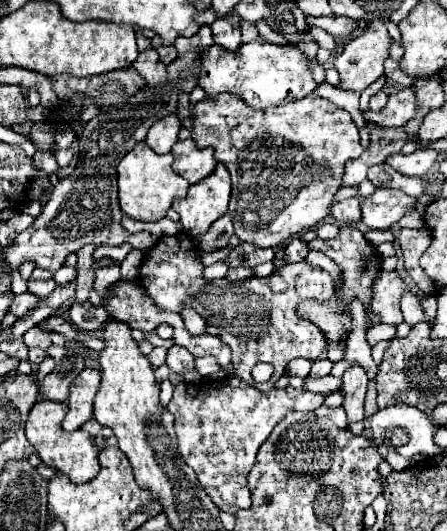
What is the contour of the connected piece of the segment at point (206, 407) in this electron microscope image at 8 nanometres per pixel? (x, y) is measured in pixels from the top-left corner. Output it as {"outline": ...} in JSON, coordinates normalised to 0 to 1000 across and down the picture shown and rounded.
{"outline":[[[497,712],[483,719],[443,723],[398,723],[389,727],[389,746],[376,768],[389,780],[394,832],[407,866],[434,881],[447,915],[465,927],[474,945],[510,968],[528,968],[559,953],[559,923],[550,911],[550,893],[573,870],[573,851],[586,832],[604,821],[609,806],[649,772],[707,772],[725,761],[725,746],[658,734],[653,727],[631,734],[586,738],[537,712]]]}

